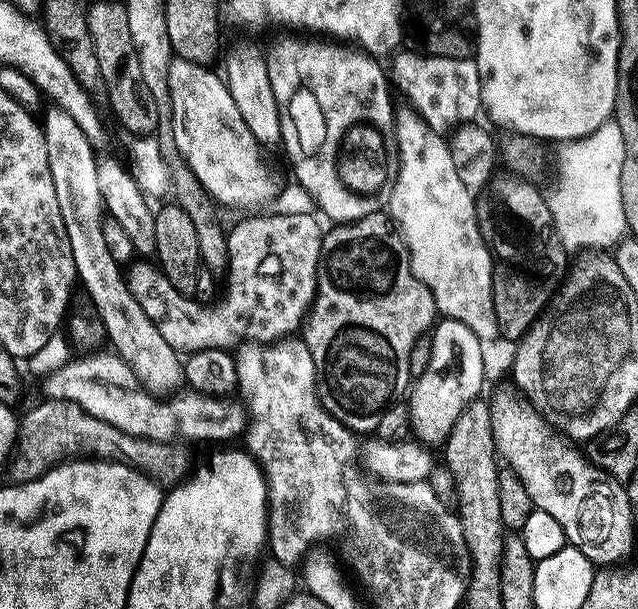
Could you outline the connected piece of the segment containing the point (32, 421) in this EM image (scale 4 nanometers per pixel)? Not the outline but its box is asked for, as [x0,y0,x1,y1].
[19,398,106,473]

